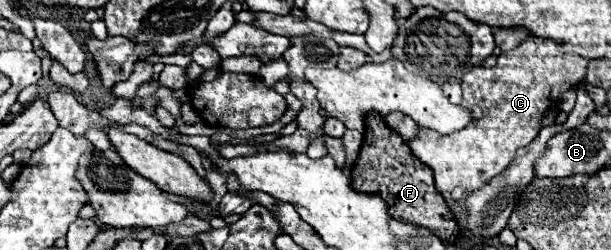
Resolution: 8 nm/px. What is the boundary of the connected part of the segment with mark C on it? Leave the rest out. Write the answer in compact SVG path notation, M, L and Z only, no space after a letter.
M527 37L527 39L525 39L521 45L517 45L513 51L503 51L503 53L499 55L495 67L491 67L491 69L487 69L487 67L473 67L473 69L463 77L463 81L461 81L461 87L463 87L463 101L461 101L461 105L463 105L465 109L471 111L471 115L473 115L473 123L469 123L465 129L455 131L455 133L449 133L449 135L441 135L441 133L433 131L433 129L421 129L421 131L417 133L417 137L413 137L411 141L407 141L407 145L411 147L413 155L415 155L419 161L423 161L427 167L431 167L431 171L433 171L433 175L435 175L435 187L437 187L439 193L443 193L443 191L453 191L455 187L463 187L465 191L481 189L491 177L499 175L499 173L501 173L501 171L513 161L515 151L517 151L519 147L529 145L529 143L537 137L537 133L539 133L539 129L541 129L541 119L543 119L545 111L557 103L557 99L559 99L559 95L561 95L563 91L567 91L567 89L575 89L575 87L585 79L587 65L589 65L589 59L585 59L585 57L581 57L581 55L575 55L575 53L561 53L561 51L559 51L559 45L557 45L553 39Z

